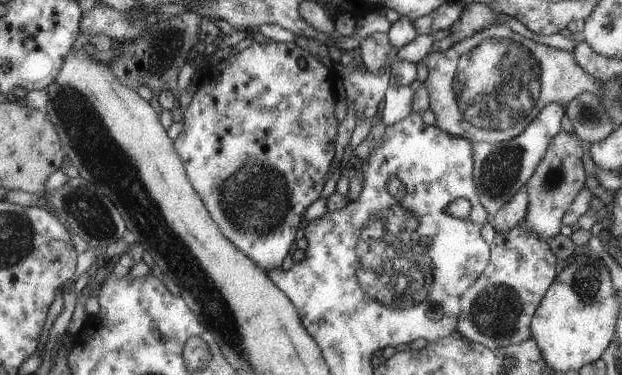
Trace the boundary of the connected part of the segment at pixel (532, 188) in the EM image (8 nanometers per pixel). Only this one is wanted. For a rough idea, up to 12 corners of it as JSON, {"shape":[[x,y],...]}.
{"shape":[[558,131],[524,184],[522,219],[539,239],[559,233],[584,186],[581,142]]}

